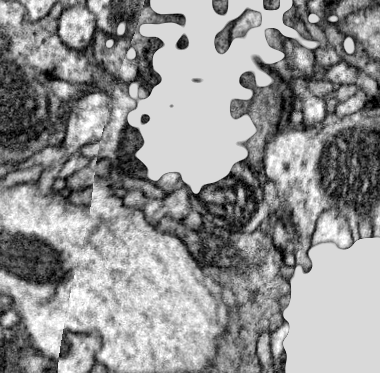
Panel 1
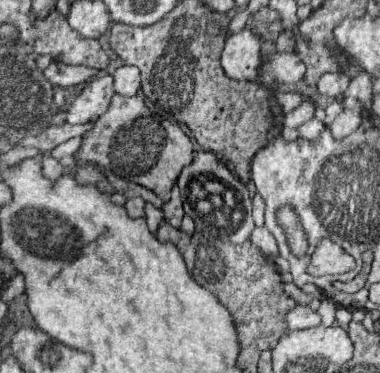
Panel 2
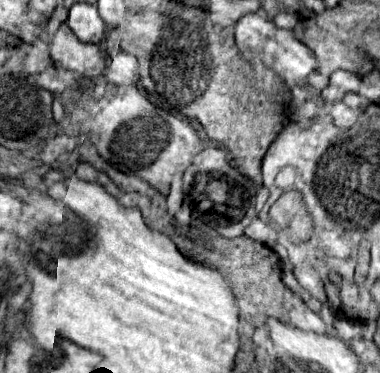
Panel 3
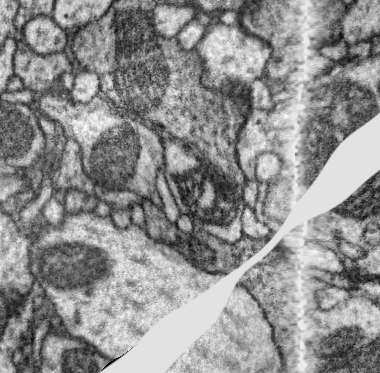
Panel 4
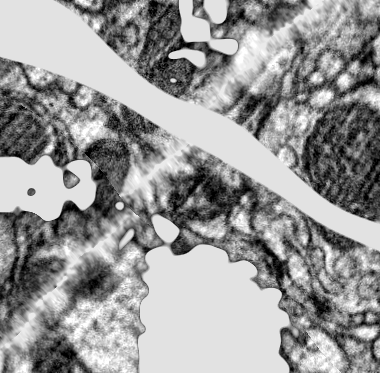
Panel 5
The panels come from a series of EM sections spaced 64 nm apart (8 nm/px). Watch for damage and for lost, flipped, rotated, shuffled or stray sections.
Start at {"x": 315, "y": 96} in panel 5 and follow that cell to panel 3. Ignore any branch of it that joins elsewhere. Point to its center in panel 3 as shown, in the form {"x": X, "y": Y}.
{"x": 342, "y": 117}

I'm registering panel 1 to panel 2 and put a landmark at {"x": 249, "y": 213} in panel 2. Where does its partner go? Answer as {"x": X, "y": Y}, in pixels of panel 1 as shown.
{"x": 260, "y": 203}

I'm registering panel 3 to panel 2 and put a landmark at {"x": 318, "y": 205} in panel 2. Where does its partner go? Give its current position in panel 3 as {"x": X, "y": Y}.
{"x": 320, "y": 188}

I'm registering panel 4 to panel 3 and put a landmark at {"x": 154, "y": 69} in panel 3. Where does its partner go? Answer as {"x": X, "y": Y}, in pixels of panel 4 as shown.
{"x": 118, "y": 81}

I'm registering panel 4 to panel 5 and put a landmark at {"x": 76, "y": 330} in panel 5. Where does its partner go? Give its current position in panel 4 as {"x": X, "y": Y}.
{"x": 94, "y": 322}

